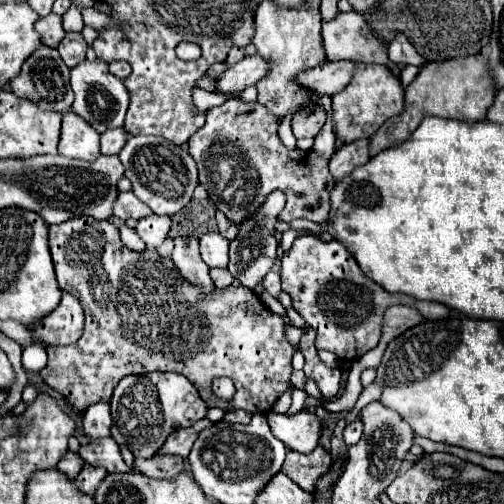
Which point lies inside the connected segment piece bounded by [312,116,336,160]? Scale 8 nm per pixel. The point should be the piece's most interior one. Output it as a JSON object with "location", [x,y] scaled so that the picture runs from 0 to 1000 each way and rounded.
{"location":[645,288]}

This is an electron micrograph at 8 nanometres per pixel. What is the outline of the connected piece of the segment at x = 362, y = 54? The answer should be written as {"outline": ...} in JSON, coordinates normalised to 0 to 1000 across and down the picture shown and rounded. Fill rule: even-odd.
{"outline":[[[710,24],[671,28],[655,44],[639,44],[639,79],[647,83],[647,107],[655,119],[718,115],[726,127],[774,131],[778,145],[792,153],[794,133],[770,117],[766,89],[758,75],[734,56],[726,36]]]}

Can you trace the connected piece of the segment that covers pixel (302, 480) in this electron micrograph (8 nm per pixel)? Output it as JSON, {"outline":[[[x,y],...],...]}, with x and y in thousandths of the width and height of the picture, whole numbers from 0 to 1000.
{"outline":[[[627,885],[615,901],[591,901],[591,897],[571,897],[560,937],[579,948],[599,972],[623,976],[627,956],[659,929],[659,909],[651,893],[639,885]]]}

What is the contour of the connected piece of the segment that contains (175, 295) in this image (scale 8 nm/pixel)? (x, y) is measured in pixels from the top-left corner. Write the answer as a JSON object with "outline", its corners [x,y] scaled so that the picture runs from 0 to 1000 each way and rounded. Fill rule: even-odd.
{"outline":[[[143,433],[143,437],[131,437],[123,444],[111,444],[111,448],[99,448],[99,460],[95,460],[95,488],[99,488],[99,504],[103,504],[103,520],[107,520],[107,532],[111,532],[111,552],[115,552],[115,563],[127,579],[139,579],[147,583],[163,611],[167,611],[167,627],[171,627],[171,647],[167,647],[167,659],[163,667],[139,683],[139,687],[99,687],[91,690],[95,698],[95,722],[87,734],[79,734],[79,746],[83,754],[107,770],[111,778],[127,782],[135,790],[139,802],[147,802],[155,813],[171,813],[175,806],[183,806],[187,798],[194,794],[218,794],[222,786],[222,774],[226,766],[238,758],[242,746],[254,746],[254,742],[286,742],[286,738],[353,738],[353,742],[365,742],[397,778],[397,790],[409,798],[413,810],[429,806],[429,810],[440,810],[440,813],[468,813],[468,810],[480,810],[496,821],[524,821],[524,817],[536,817],[544,798],[552,794],[552,786],[567,774],[571,758],[575,758],[575,742],[579,742],[579,698],[583,690],[571,683],[567,667],[560,671],[556,659],[563,659],[563,635],[560,627],[536,619],[520,599],[516,591],[504,591],[500,575],[488,575],[484,567],[452,567],[444,575],[421,575],[421,583],[405,587],[405,591],[393,591],[393,583],[385,583],[385,575],[377,575],[377,567],[369,567],[369,560],[361,560],[361,552],[353,552],[353,536],[345,536],[345,524],[337,520],[337,512],[317,512],[306,496],[286,496],[286,500],[262,500],[262,496],[250,496],[238,480],[234,480],[234,452],[214,440],[214,437],[187,437],[187,433]],[[433,746],[452,746],[464,766],[468,766],[468,782],[456,798],[440,798],[433,790],[421,786],[421,774],[417,774],[417,762],[425,750]]]}

